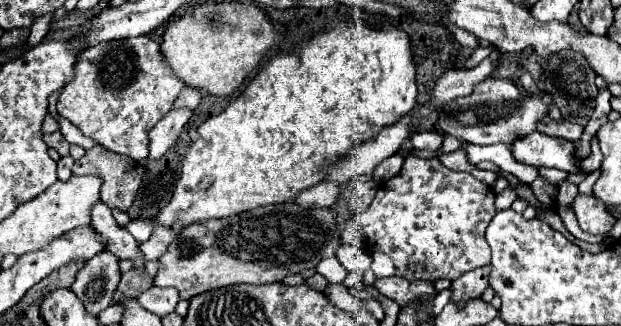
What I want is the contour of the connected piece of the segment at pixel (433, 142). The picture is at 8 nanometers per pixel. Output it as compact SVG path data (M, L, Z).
M418 132L412 136L412 146L420 150L438 150L442 144L442 134L440 132Z

